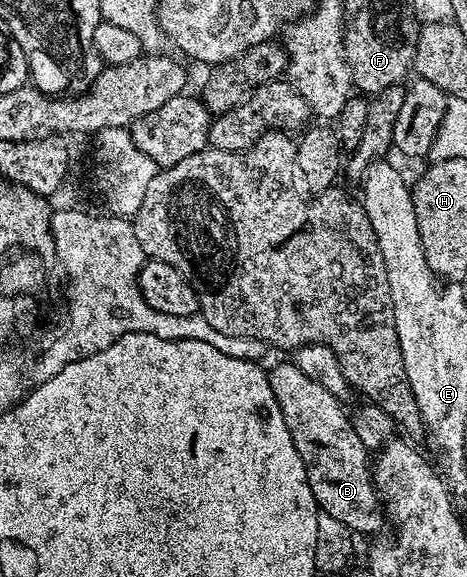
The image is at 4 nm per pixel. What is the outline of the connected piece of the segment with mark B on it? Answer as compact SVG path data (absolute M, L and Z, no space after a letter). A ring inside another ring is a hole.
M293 362L270 367L268 373L269 385L275 394L275 402L279 402L283 422L287 422L287 430L291 430L291 442L295 442L299 458L303 458L307 482L318 509L343 522L343 526L355 534L379 531L387 517L373 484L371 452L355 434L350 413L345 413L346 405L319 382L312 381Z

